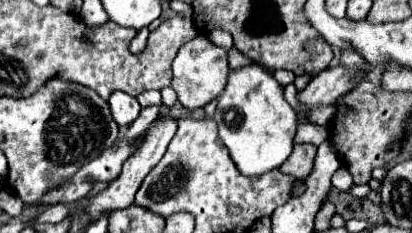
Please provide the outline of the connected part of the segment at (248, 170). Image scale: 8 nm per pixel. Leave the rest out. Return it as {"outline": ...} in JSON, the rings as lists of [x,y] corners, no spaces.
{"outline":[[[258,64],[232,70],[228,86],[218,96],[218,108],[214,114],[220,140],[230,150],[234,164],[244,176],[260,176],[274,168],[280,168],[288,160],[294,148],[296,136],[296,112],[284,100],[282,86],[274,76]]]}

